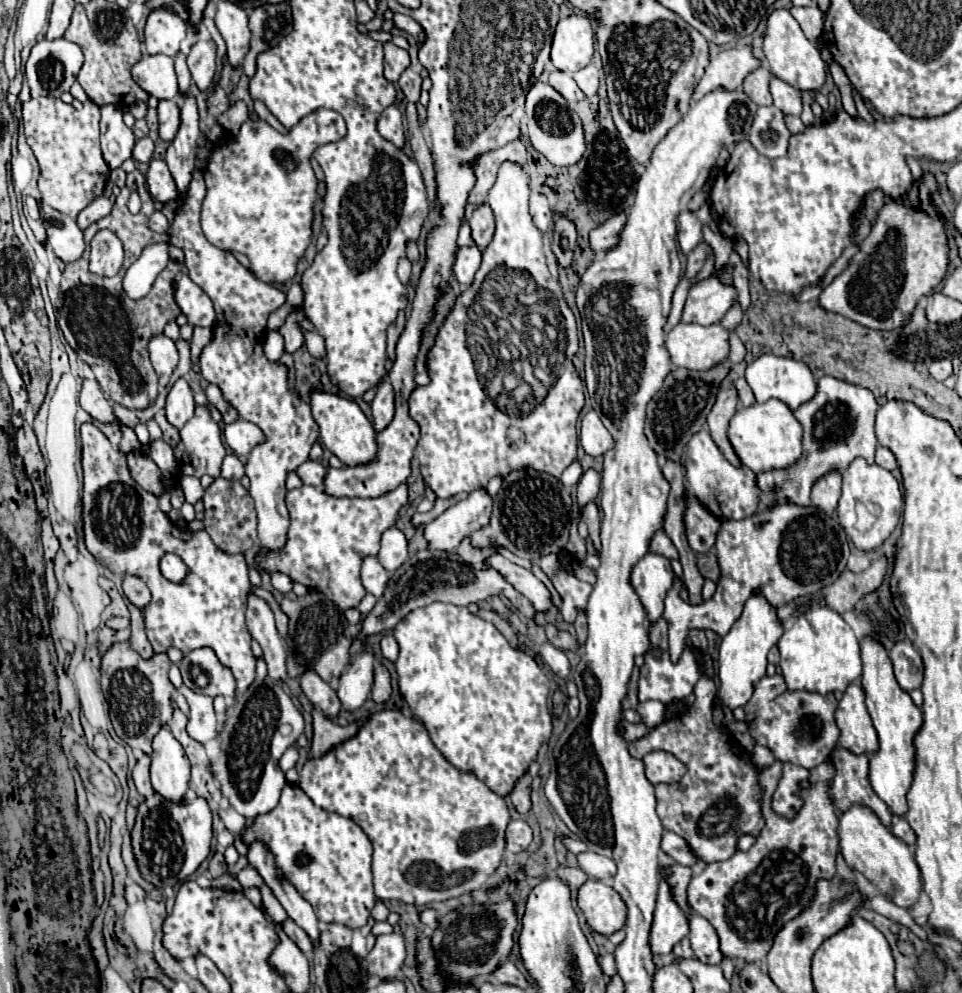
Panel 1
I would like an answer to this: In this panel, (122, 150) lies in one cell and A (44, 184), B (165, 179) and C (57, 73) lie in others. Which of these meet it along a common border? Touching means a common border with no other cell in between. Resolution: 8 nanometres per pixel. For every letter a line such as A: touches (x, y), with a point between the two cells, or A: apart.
A: touches (100, 141)
B: apart
C: apart

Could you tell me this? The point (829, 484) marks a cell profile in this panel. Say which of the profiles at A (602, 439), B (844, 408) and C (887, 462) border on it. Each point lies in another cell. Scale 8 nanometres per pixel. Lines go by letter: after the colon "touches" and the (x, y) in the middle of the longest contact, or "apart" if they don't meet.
A: apart
B: touches (817, 482)
C: apart

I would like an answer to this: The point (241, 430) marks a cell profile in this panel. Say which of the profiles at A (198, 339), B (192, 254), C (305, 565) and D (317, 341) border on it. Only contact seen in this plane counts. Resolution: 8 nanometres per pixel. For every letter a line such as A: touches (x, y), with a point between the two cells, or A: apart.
A: apart
B: touches (259, 429)
C: apart
D: apart

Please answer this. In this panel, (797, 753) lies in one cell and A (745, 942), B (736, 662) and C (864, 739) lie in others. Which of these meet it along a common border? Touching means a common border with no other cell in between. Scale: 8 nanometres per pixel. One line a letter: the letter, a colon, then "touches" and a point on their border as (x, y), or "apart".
A: touches (818, 765)
B: touches (753, 691)
C: touches (836, 723)

